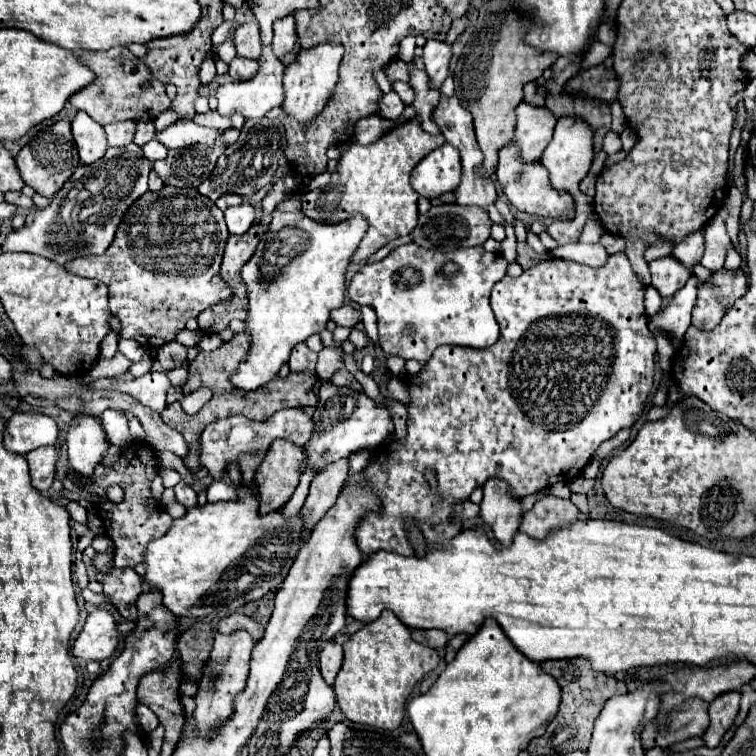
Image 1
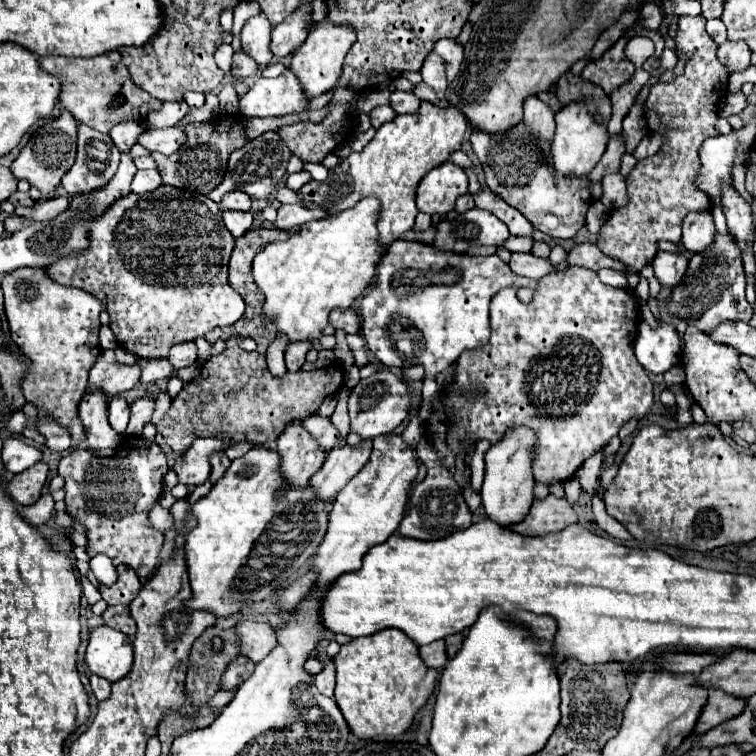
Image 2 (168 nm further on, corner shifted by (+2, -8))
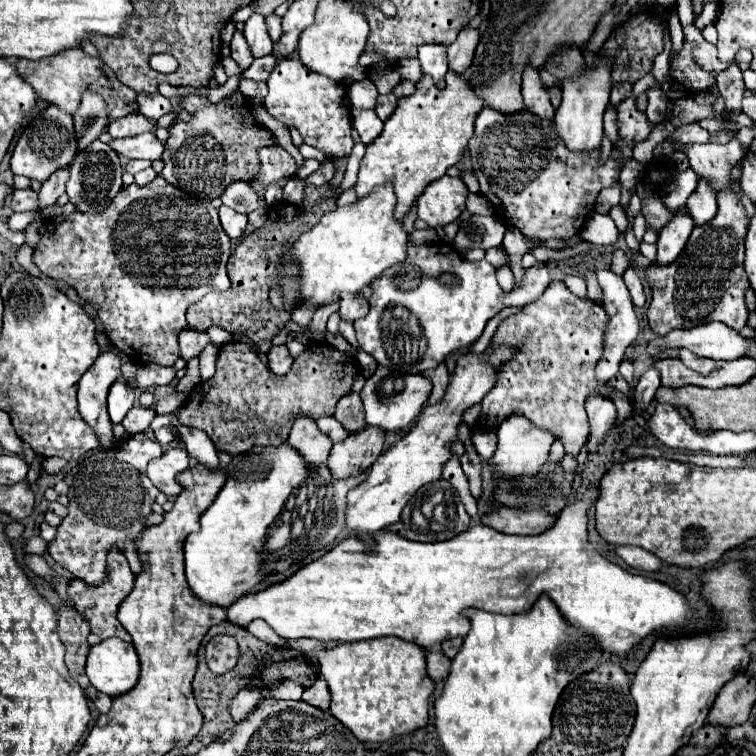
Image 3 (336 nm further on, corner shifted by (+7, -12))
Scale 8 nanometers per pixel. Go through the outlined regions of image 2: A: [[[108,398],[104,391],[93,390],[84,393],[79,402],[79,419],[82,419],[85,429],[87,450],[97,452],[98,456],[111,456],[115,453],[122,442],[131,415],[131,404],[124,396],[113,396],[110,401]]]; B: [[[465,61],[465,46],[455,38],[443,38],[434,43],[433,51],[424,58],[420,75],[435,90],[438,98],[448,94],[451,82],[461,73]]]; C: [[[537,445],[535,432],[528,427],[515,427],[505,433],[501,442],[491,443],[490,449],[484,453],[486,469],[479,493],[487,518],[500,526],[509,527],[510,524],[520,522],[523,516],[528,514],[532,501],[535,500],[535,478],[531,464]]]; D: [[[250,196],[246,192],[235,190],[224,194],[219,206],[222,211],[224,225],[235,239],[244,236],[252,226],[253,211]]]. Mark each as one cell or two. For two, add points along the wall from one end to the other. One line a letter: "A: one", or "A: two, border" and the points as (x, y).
A: two, border (109, 401), (107, 408), (109, 425), (122, 435)
B: two, border (433, 52), (442, 58), (446, 79), (450, 83)
C: one
D: two, border (251, 210), (225, 209), (223, 211)

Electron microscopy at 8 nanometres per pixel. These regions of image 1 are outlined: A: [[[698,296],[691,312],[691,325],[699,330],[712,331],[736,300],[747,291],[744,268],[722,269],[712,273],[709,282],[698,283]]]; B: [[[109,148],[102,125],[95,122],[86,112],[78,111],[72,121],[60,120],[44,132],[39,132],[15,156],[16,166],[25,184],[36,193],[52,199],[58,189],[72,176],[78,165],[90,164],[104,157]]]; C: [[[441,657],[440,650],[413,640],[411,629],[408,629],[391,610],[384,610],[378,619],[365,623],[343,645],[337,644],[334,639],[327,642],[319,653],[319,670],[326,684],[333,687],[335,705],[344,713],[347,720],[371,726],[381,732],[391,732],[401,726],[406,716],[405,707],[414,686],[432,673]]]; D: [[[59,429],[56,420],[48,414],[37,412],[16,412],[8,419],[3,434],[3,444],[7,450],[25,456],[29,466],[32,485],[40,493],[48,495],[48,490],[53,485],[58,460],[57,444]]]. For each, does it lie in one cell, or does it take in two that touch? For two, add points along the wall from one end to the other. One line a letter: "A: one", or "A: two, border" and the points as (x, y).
A: one
B: two, border (71, 121), (70, 131), (81, 163)
C: two, border (343, 645), (342, 663), (335, 675), (333, 686)
D: two, border (53, 445), (34, 447), (24, 455)

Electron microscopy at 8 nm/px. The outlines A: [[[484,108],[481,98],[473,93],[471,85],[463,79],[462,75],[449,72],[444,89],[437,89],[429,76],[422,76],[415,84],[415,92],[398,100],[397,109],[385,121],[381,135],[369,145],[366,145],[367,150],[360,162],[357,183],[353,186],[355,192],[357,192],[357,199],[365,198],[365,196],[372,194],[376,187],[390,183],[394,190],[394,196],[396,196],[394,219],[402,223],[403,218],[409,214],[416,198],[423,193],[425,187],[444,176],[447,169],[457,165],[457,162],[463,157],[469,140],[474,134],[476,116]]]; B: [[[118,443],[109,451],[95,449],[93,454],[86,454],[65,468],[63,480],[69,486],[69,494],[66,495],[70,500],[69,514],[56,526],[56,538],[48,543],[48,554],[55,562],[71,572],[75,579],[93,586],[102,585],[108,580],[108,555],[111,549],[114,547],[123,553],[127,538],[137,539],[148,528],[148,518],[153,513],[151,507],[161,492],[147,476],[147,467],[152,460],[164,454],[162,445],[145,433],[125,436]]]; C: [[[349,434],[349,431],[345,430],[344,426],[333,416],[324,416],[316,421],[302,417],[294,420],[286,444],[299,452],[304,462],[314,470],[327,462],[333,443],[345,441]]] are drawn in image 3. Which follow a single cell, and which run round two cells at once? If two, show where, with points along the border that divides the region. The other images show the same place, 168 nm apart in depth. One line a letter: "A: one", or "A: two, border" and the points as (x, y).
A: one
B: one
C: two, border (316, 421), (317, 427), (332, 443)

